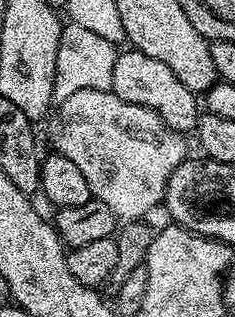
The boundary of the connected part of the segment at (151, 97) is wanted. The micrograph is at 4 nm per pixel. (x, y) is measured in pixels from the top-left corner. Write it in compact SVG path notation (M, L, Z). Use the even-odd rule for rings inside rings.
M135 48L127 49L121 49L114 60L112 93L130 104L142 104L158 112L158 116L162 116L164 123L172 130L195 131L196 120L202 113L197 95L186 88L186 84L182 84L182 80L178 80L178 76L174 76L174 72L170 72L166 64L162 64L162 60L154 60L154 56L146 56Z

